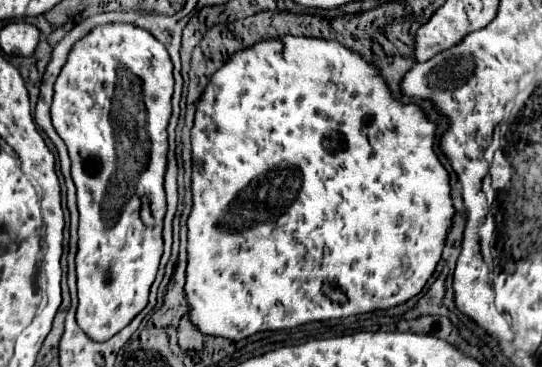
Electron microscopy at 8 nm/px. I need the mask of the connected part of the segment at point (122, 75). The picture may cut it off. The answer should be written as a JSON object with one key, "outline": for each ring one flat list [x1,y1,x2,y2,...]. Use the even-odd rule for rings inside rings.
{"outline":[[111,23,111,25,101,25,95,27,89,35,85,35,79,43,75,43,75,47,71,49,71,55,65,63,65,67,61,69,57,81,55,81,55,97,53,97,53,105,51,105,51,119,53,125,59,133,59,137,65,141,67,149,69,149,69,157,71,157,71,175,77,187,77,207,79,207,79,251,77,251,77,289,79,289,79,309,77,309,77,323,79,327,95,341,107,341,111,339,115,333,119,333,125,325,129,325,129,321,141,313,147,305,149,299,149,289,155,281,157,275,157,267,159,267,159,259,163,255,163,217,167,211,167,201,165,201,165,189,163,189,163,181,165,181,165,171,167,171,167,153,169,153,169,141,167,141,167,125,171,119,171,95,173,95,173,63,169,59,167,49,145,29,135,27,135,25,123,25,123,23],[121,173,133,173,135,175,135,187,133,189,123,189,121,191],[135,189,143,189,147,193,147,197,151,199,151,213,155,215,155,225,147,227,141,221,141,199,135,193]]}

